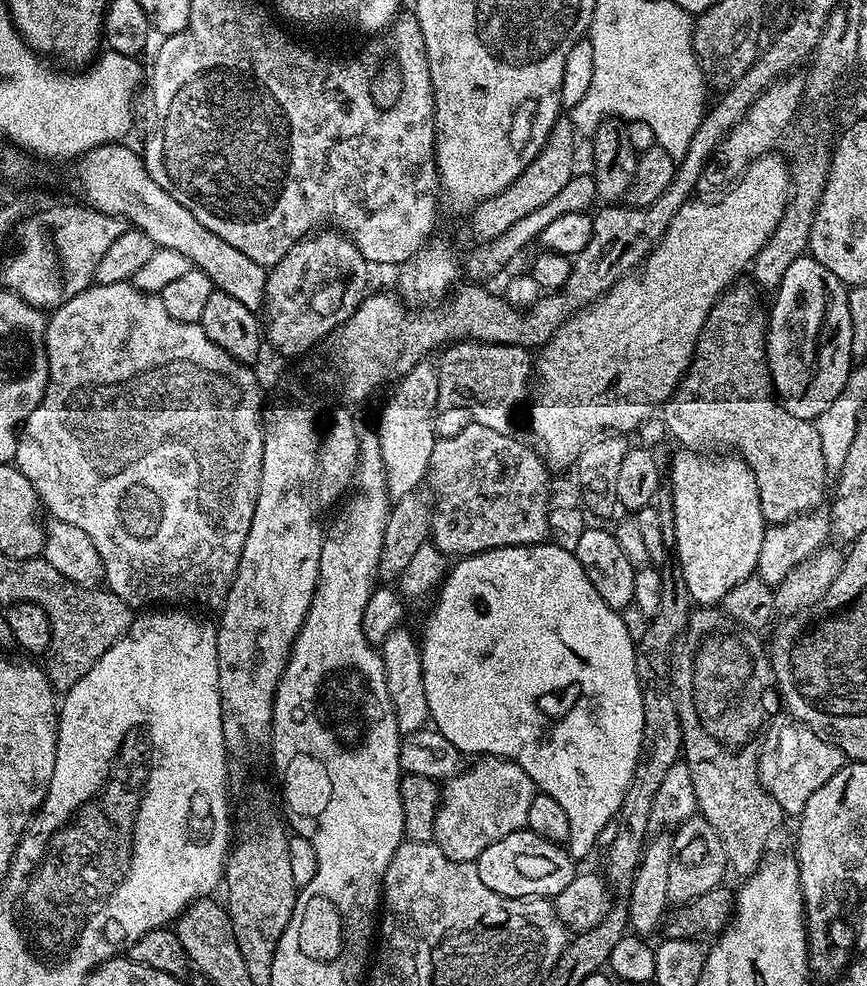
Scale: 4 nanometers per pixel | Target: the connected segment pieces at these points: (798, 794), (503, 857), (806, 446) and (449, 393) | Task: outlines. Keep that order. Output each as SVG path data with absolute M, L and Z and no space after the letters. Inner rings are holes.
M799 721L787 723L777 729L774 750L767 749L760 759L760 780L787 815L798 816L804 811L810 794L814 794L844 767L846 757L833 744L827 743Z
M521 830L498 838L474 861L478 878L503 896L527 896L529 898L554 898L578 875L573 857L559 843L543 840L537 832Z
M733 286L717 299L698 334L692 363L680 379L672 395L664 401L664 424L668 432L685 448L703 449L703 444L717 440L729 444L740 459L747 462L758 482L758 498L762 514L769 525L785 524L796 516L807 514L817 507L824 496L826 465L822 454L822 438L818 438L815 423L794 418L780 403L768 370L766 351L766 316L756 309L756 296L748 288Z
M456 342L451 346L443 349L444 357L438 360L438 367L436 369L437 374L437 405L440 408L464 408L468 413L471 414L473 421L482 426L490 426L490 430L498 430L499 432L508 432L511 429L512 424L512 411L519 406L524 400L524 395L529 395L530 384L528 388L528 379L533 379L534 376L534 360L523 347L519 344L491 344L491 343L477 343L477 342Z

